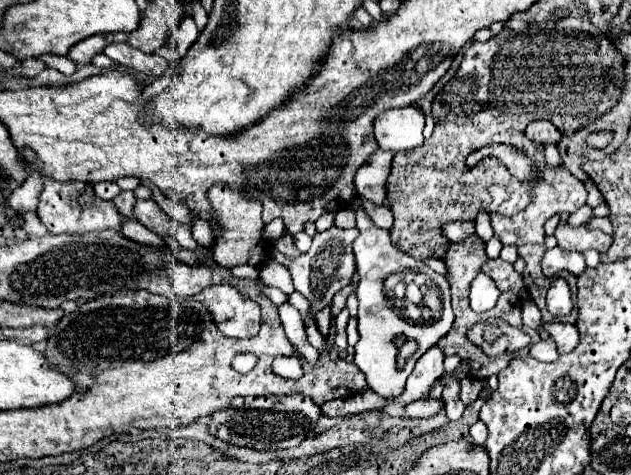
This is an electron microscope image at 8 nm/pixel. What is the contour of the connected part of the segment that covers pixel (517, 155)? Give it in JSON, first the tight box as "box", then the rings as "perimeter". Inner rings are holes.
{"box":[467,144,533,180],"perimeter":[[[507,144],[485,146],[481,150],[471,152],[469,158],[467,158],[467,166],[475,166],[479,160],[483,160],[487,156],[495,156],[497,160],[501,160],[509,168],[509,172],[513,176],[517,176],[519,180],[525,180],[525,178],[531,176],[531,170],[533,170],[531,160],[521,150],[517,150],[515,146],[507,146]]]}

